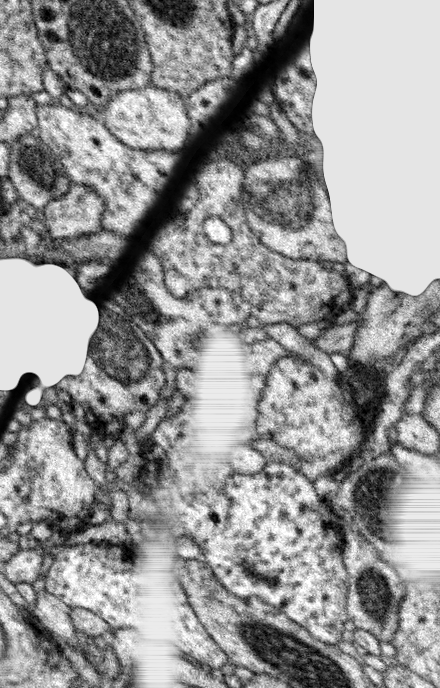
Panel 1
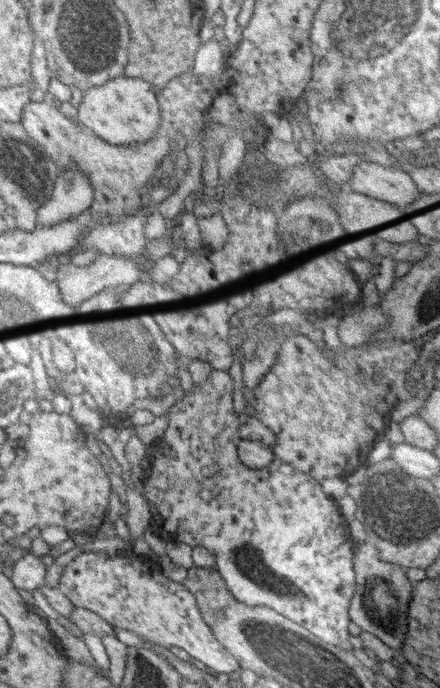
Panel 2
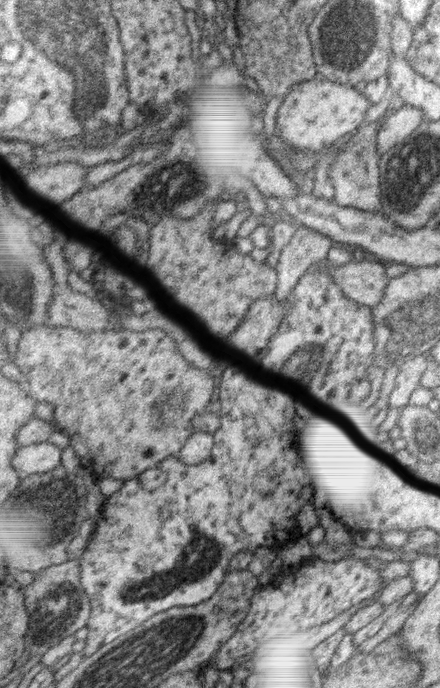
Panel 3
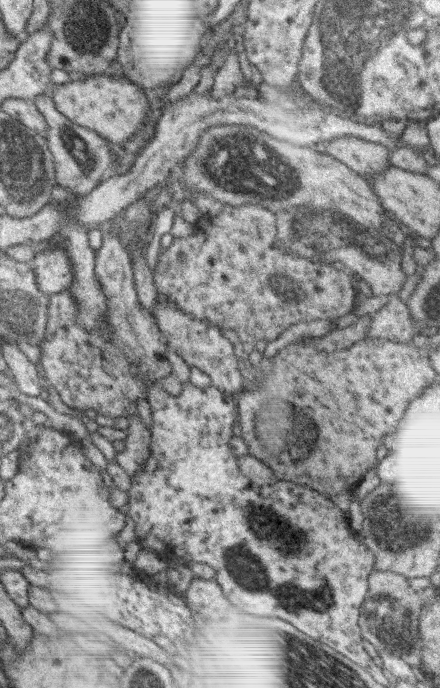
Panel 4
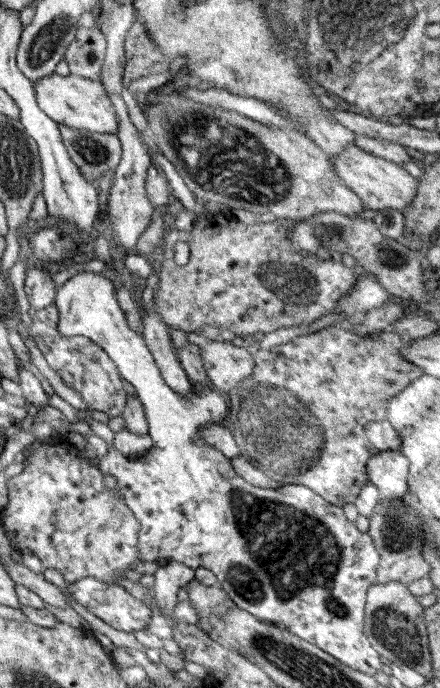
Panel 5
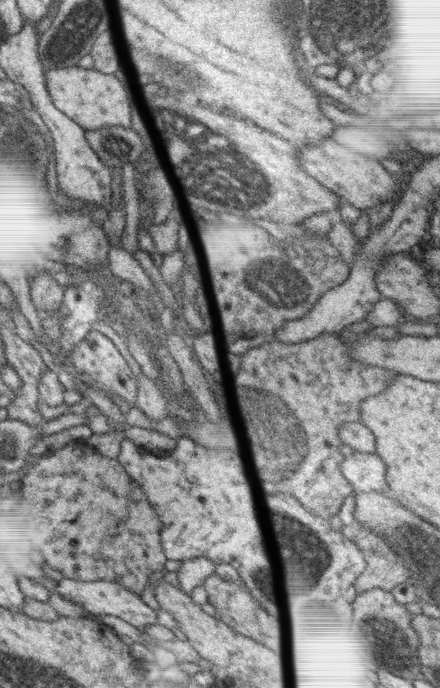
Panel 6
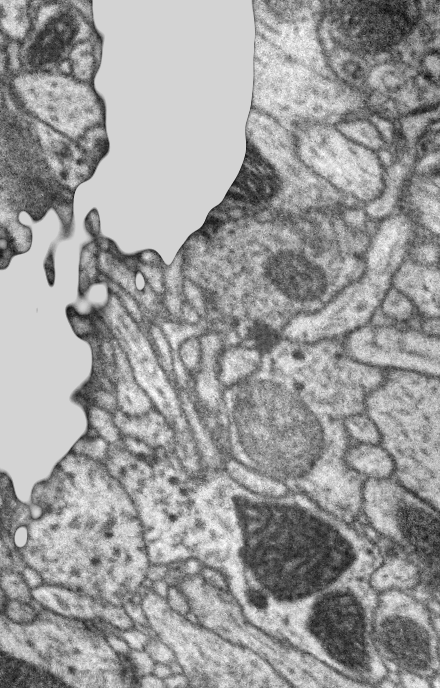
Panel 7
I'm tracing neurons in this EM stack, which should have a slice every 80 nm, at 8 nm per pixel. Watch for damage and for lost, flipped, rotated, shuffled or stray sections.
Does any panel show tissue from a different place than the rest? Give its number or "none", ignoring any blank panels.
none

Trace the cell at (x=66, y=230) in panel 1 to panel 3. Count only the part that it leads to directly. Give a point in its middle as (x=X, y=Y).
(x=356, y=175)

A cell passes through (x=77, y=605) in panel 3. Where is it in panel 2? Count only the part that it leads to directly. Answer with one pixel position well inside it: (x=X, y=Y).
(x=379, y=605)

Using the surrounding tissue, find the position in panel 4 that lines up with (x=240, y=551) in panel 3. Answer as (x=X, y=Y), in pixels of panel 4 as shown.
(x=205, y=559)

